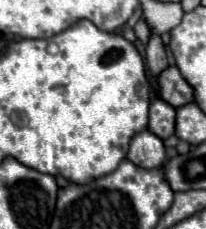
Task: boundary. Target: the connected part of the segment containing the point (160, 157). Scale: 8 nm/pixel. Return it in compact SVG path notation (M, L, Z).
M148 128L136 134L130 142L128 158L142 168L156 168L166 162L166 148L156 134L152 134Z

